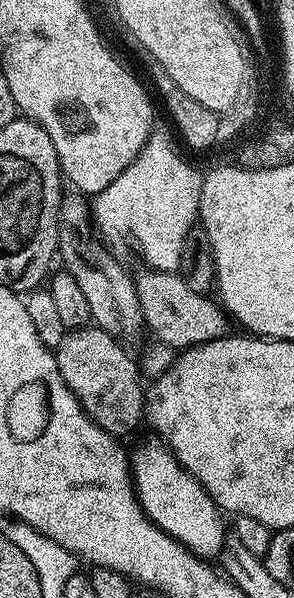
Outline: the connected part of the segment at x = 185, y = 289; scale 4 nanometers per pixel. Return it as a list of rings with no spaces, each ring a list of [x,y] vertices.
[[[150,269],[135,280],[134,289],[138,292],[142,320],[148,333],[158,340],[155,342],[175,351],[225,337],[229,330],[226,328],[232,325],[231,318],[217,300],[192,291],[177,272]]]

